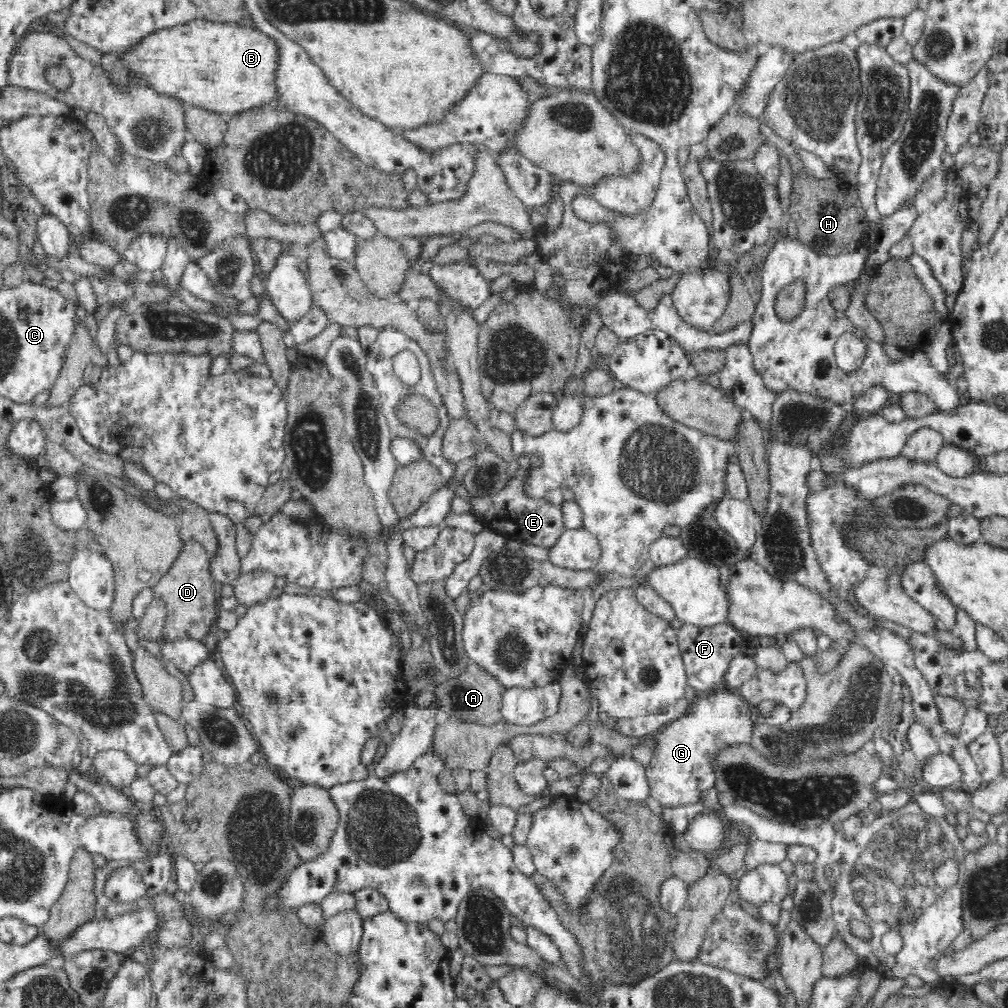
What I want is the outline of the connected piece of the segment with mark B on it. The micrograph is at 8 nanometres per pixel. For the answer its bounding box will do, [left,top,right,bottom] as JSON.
[118,17,281,118]

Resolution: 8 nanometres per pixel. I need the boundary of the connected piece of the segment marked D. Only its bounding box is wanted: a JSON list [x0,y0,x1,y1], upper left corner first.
[151,540,220,644]

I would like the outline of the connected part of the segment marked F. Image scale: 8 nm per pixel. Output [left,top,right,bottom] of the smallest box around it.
[678,623,747,692]

